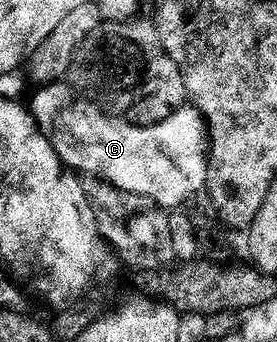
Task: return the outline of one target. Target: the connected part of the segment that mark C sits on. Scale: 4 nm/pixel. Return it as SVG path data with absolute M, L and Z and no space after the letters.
M65 81L52 82L38 88L34 99L28 102L34 121L52 144L59 158L71 171L83 170L86 174L99 174L113 189L123 190L148 198L163 208L182 208L189 198L200 195L206 188L210 160L208 157L208 131L201 112L187 104L168 116L168 120L154 126L136 126L118 116L111 116L96 102L78 93Z

